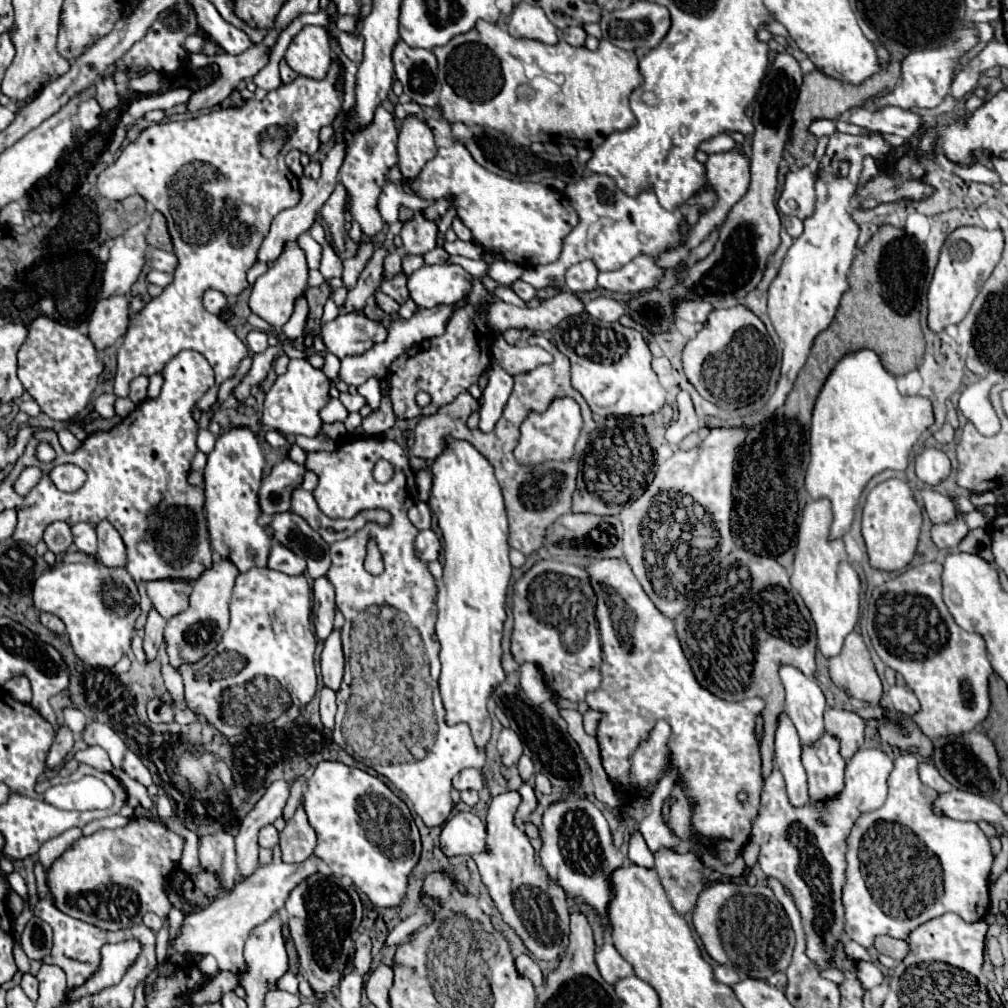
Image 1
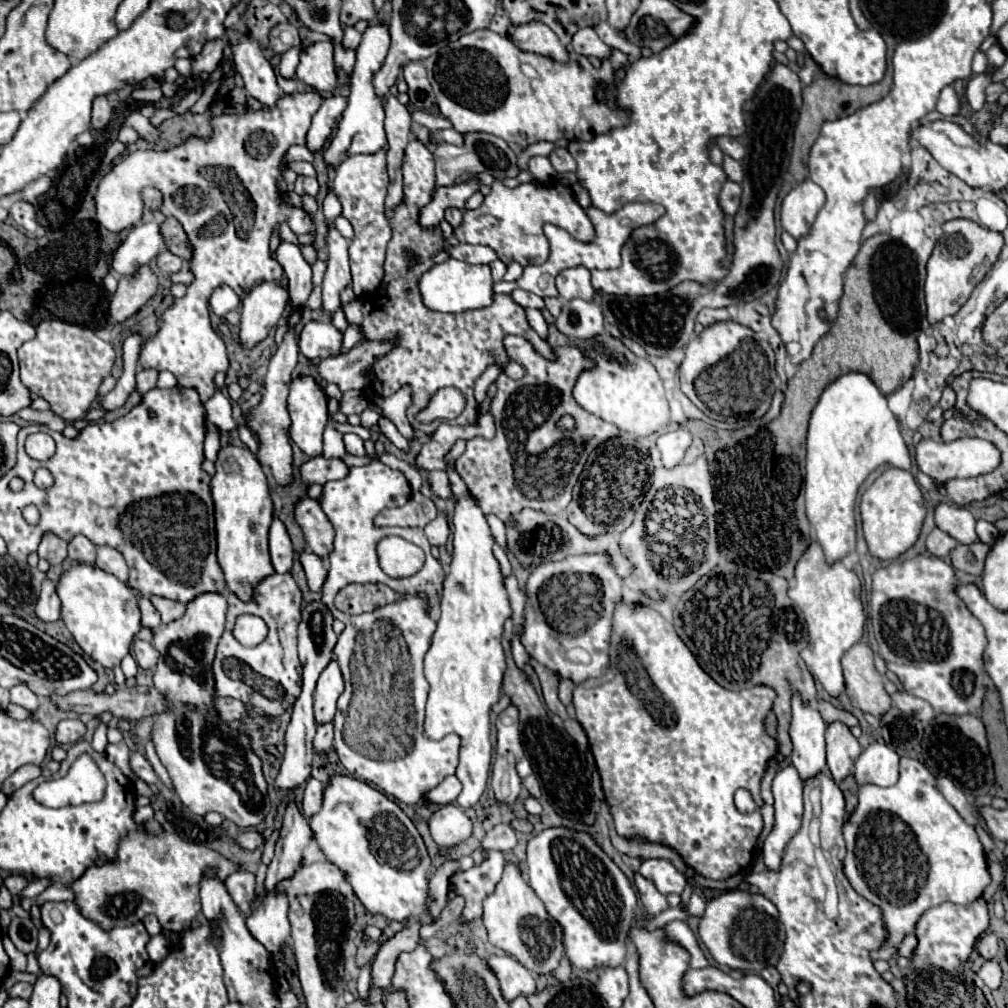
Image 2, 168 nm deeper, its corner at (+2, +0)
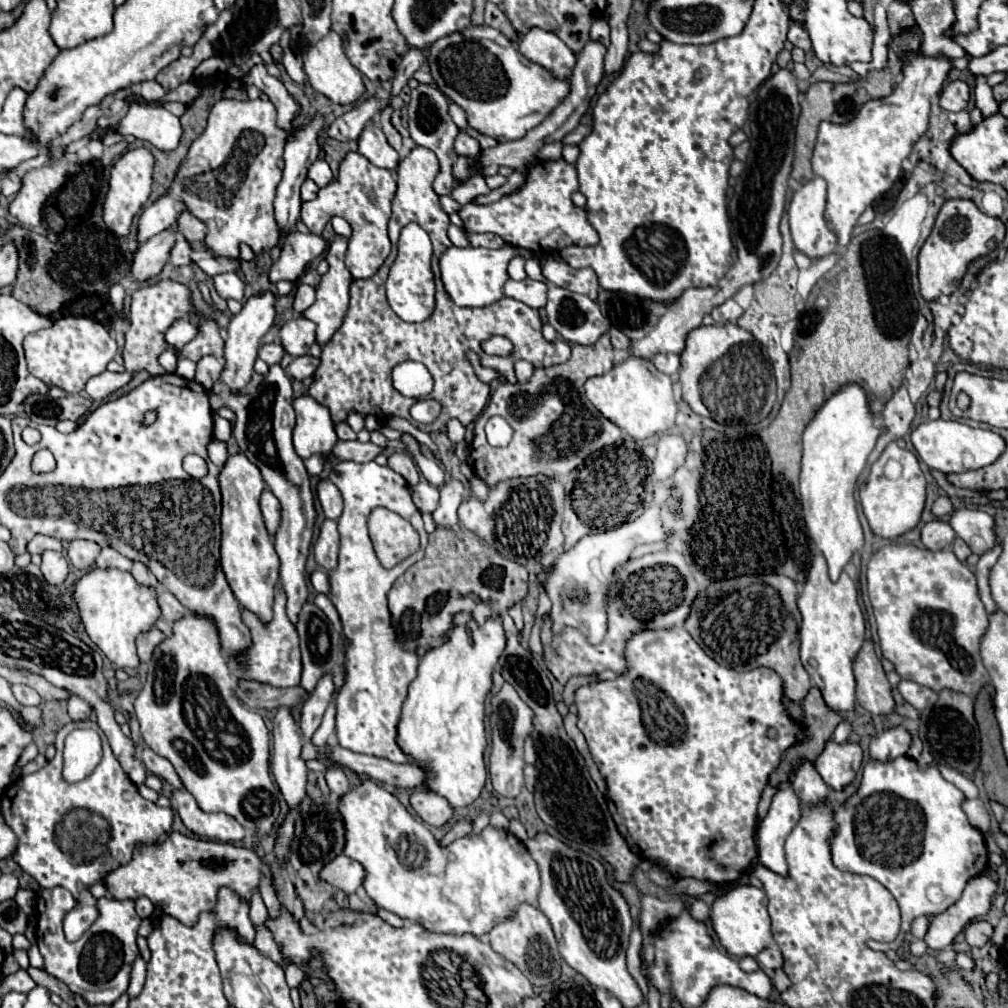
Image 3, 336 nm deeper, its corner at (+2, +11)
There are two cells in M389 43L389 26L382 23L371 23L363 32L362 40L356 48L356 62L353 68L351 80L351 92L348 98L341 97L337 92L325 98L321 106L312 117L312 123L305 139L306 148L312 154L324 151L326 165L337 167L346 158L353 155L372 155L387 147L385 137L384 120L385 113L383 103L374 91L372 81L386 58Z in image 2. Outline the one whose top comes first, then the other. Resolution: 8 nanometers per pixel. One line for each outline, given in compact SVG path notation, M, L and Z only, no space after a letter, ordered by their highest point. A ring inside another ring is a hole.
M371 23L363 32L362 40L356 48L356 62L353 68L351 80L351 92L347 98L348 104L337 130L329 139L329 145L323 149L324 161L326 165L337 167L346 158L353 155L372 155L387 147L387 137L385 137L384 120L385 113L383 103L385 99L380 98L374 91L372 81L382 63L386 58L389 43L389 26L382 23Z
M337 92L321 102L318 112L312 117L312 123L305 139L304 146L309 152L316 154L329 145L329 139L337 130L347 104L347 98L341 97Z

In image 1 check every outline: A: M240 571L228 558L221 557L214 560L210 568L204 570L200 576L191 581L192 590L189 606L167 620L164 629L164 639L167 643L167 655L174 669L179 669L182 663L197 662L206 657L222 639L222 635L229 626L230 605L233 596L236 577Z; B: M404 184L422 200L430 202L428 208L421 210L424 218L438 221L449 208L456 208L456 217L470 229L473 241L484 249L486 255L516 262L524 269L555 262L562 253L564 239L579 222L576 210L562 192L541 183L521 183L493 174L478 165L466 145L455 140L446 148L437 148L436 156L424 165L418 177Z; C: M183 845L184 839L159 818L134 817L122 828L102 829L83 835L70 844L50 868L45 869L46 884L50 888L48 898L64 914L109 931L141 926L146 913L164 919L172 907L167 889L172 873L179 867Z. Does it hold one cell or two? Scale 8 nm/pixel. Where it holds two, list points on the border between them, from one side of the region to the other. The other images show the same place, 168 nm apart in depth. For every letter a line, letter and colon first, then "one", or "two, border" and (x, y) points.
A: one
B: one
C: one

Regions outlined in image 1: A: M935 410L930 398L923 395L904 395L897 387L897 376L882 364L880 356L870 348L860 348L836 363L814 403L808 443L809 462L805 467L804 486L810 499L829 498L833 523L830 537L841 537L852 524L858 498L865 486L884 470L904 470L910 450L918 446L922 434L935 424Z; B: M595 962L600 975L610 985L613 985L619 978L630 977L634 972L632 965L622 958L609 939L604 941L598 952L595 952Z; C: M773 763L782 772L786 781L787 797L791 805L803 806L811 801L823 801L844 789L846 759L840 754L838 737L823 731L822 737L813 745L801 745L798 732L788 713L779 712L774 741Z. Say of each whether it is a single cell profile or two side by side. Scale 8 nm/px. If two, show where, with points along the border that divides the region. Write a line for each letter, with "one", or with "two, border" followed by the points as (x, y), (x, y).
A: one
B: one
C: two, border (801, 745), (800, 761), (806, 774), (809, 799)

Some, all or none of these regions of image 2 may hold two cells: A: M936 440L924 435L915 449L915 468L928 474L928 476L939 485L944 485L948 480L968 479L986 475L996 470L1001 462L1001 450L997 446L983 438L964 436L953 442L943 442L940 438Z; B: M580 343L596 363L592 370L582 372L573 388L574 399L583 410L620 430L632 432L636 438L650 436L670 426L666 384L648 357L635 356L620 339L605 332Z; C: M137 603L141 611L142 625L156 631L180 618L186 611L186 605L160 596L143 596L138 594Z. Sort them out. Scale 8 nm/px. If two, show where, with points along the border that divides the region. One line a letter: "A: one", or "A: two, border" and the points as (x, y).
A: one
B: one
C: two, border (150, 597), (149, 599), (153, 607), (160, 616), (161, 624)

